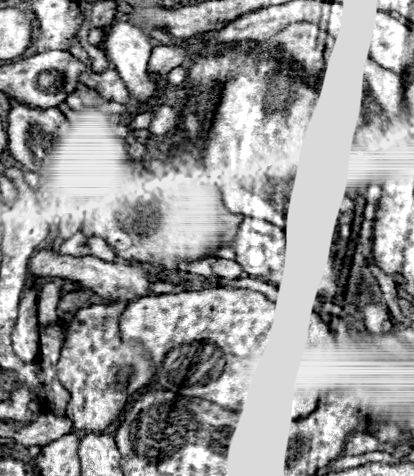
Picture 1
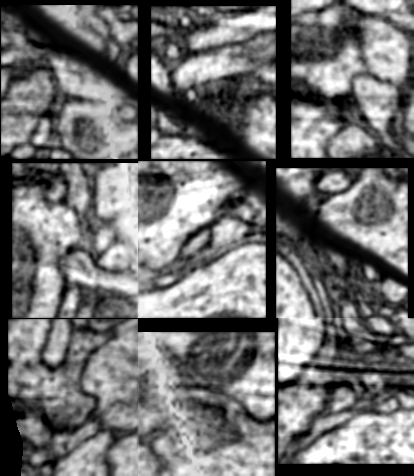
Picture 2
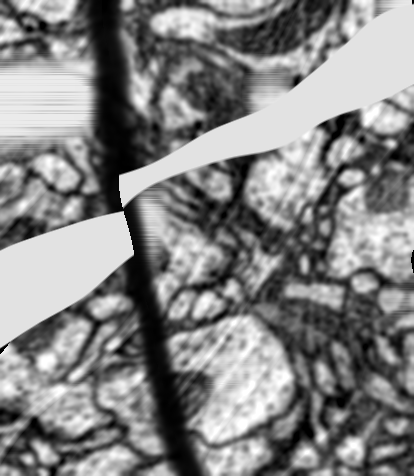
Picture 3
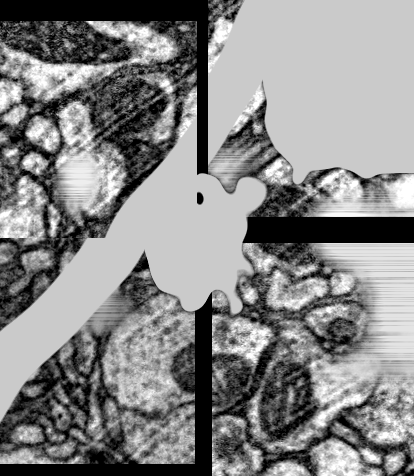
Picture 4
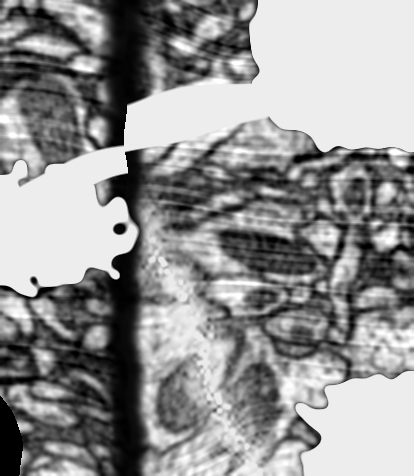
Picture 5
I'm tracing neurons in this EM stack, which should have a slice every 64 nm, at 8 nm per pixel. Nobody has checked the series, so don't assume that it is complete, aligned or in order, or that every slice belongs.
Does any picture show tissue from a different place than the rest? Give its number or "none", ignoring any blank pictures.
none

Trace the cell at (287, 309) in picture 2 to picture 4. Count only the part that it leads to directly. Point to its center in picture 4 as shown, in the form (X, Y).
(169, 350)

